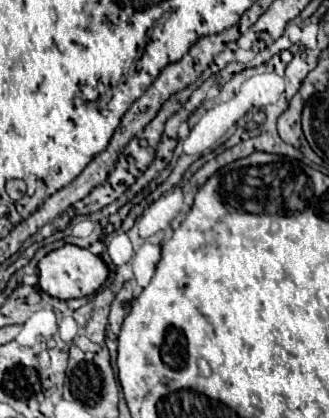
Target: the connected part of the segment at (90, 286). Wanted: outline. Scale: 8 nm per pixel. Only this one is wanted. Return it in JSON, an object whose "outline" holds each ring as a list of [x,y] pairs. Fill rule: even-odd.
{"outline":[[[65,244],[63,248],[57,248],[53,252],[49,252],[41,262],[39,262],[39,288],[43,292],[47,292],[53,298],[61,298],[61,300],[71,300],[71,298],[81,298],[81,296],[89,296],[93,292],[99,290],[99,286],[107,280],[109,276],[109,268],[107,264],[91,254],[85,248],[73,246],[73,244]]]}

